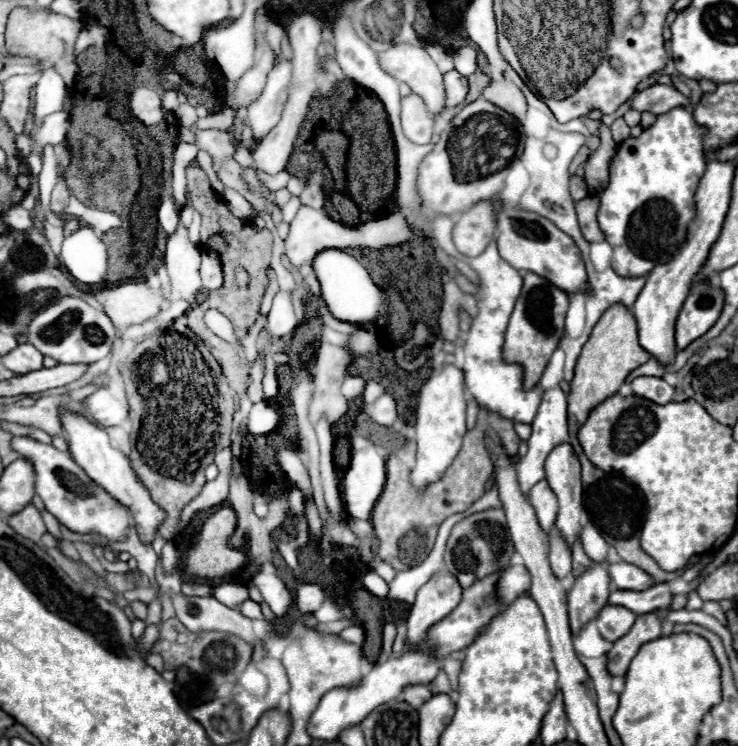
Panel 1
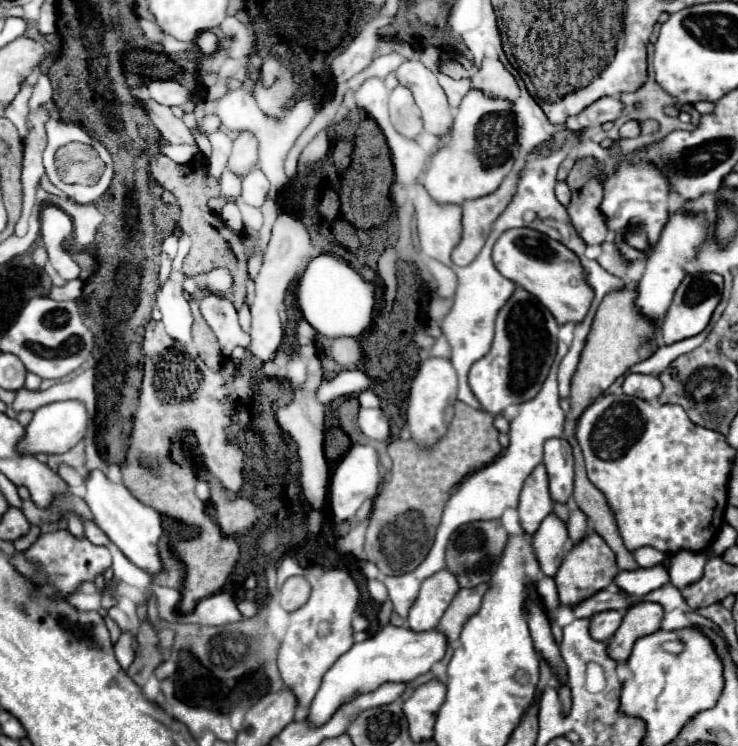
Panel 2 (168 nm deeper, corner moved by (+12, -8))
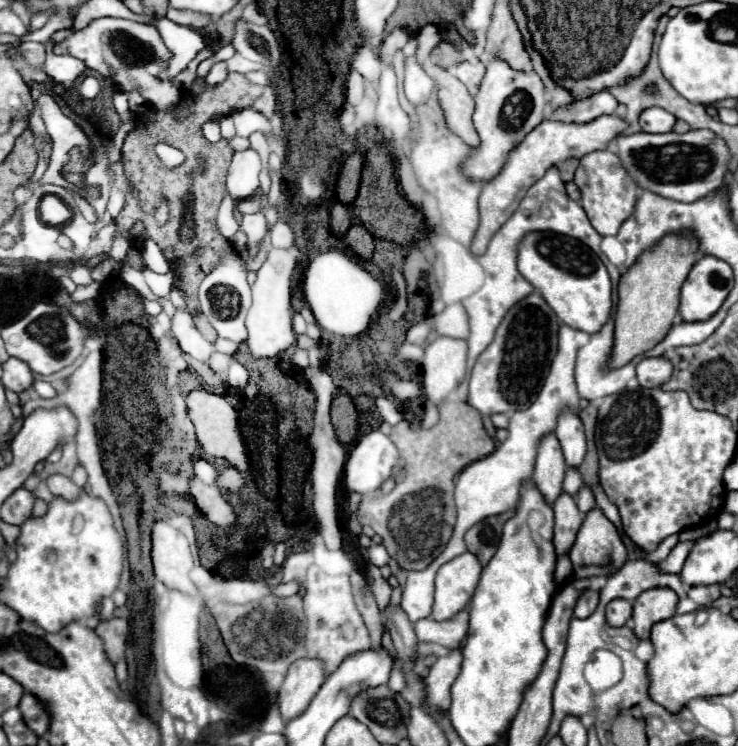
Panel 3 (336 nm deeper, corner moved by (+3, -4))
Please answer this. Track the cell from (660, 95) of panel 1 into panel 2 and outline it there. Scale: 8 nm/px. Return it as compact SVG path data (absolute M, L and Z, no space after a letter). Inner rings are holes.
M602 97L602 99L594 101L592 105L588 105L578 115L578 123L580 123L582 129L586 129L586 127L600 127L606 121L616 121L622 113L624 113L624 103L620 103L614 97Z

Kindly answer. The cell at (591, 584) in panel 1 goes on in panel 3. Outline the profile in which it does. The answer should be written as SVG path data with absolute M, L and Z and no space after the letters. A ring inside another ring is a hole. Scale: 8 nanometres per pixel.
M593 507L579 533L577 533L577 539L569 551L571 555L571 561L573 561L573 573L577 579L585 579L585 577L597 577L597 575L609 575L609 573L615 573L625 561L627 561L627 549L615 529L615 525L603 515L603 511L599 507Z

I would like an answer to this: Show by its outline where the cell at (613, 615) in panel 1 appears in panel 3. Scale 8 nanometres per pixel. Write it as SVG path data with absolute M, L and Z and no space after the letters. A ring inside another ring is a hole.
M613 599L607 605L607 621L609 621L609 625L623 627L629 621L629 617L631 617L631 609L633 609L631 601L627 601L627 599Z

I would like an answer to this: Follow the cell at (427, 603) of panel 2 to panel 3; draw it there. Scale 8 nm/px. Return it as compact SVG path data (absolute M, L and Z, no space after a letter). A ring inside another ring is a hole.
M465 551L463 555L445 563L435 577L435 605L431 617L443 621L463 611L473 597L481 577L481 563L477 555Z

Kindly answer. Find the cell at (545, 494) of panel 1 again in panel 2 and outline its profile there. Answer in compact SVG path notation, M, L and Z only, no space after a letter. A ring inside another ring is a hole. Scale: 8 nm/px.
M538 465L532 475L526 479L524 489L520 493L520 525L528 535L534 535L540 523L552 513L552 499L548 493L548 475L544 465Z

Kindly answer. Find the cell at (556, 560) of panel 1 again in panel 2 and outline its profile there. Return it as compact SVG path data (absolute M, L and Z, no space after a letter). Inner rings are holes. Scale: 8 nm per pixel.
M550 513L540 529L532 535L532 547L534 547L534 555L538 559L540 571L546 577L554 577L560 563L564 561L564 543L568 539L568 531L566 525L554 515Z

